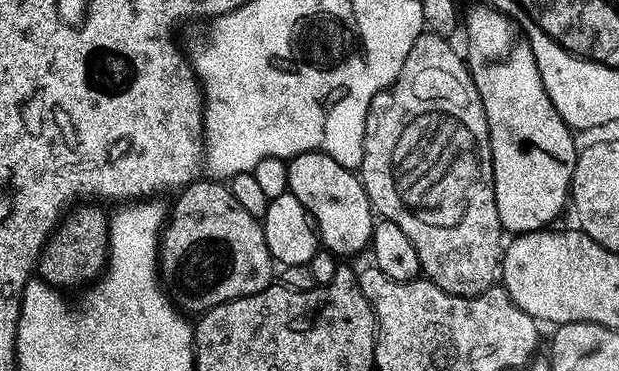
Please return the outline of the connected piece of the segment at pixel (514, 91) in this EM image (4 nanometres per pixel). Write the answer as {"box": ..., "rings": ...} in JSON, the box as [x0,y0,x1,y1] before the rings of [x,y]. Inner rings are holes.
{"box":[466,17,579,235],"rings":[[[488,17],[488,21],[472,21],[472,38],[466,41],[466,62],[472,73],[473,81],[477,85],[478,95],[481,97],[483,116],[488,116],[488,129],[492,132],[492,139],[488,141],[490,154],[490,173],[494,178],[496,189],[496,209],[500,212],[503,228],[509,234],[519,235],[525,233],[547,230],[564,213],[569,204],[572,191],[572,176],[577,167],[579,148],[573,130],[558,115],[546,87],[542,83],[542,75],[538,71],[538,63],[534,59],[534,51],[527,41],[516,49],[516,34],[512,33],[512,53],[508,53],[508,41],[504,45],[488,45],[488,37],[484,37],[484,29],[492,33],[492,37],[508,37],[512,29],[504,25],[504,21],[496,21],[496,17]]]}

